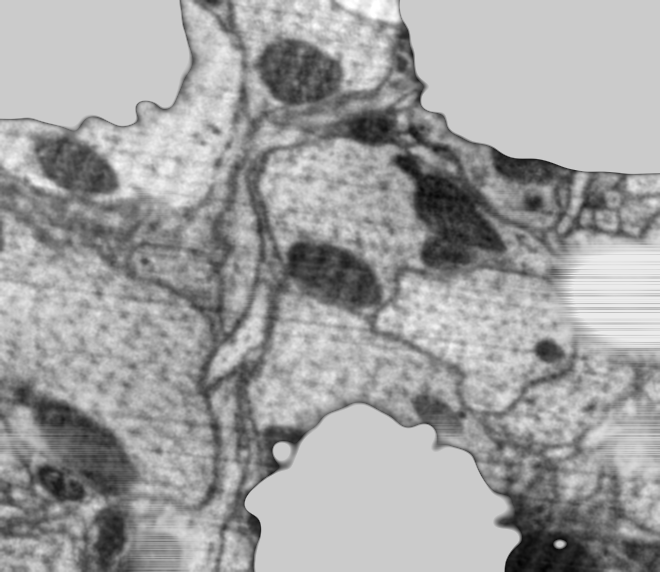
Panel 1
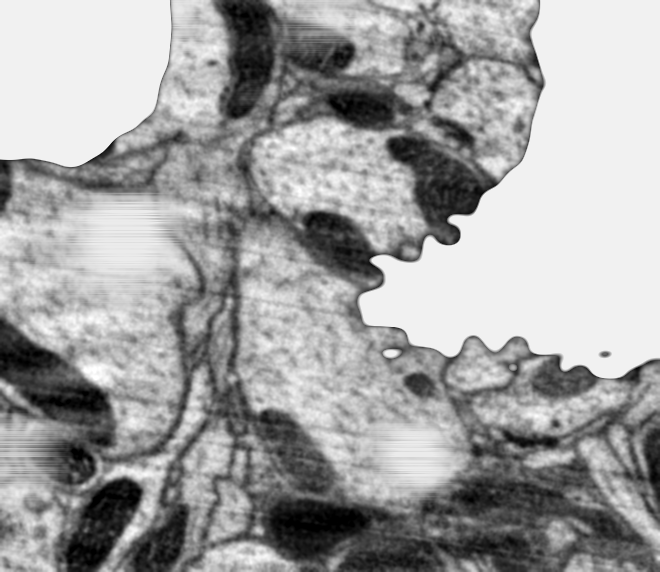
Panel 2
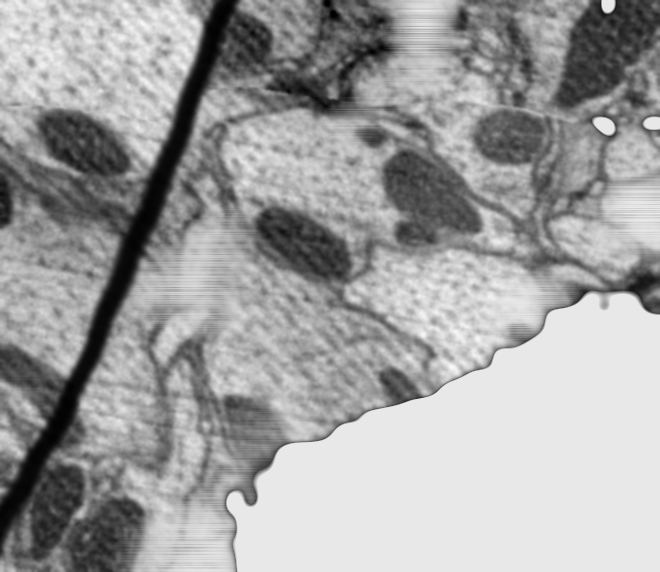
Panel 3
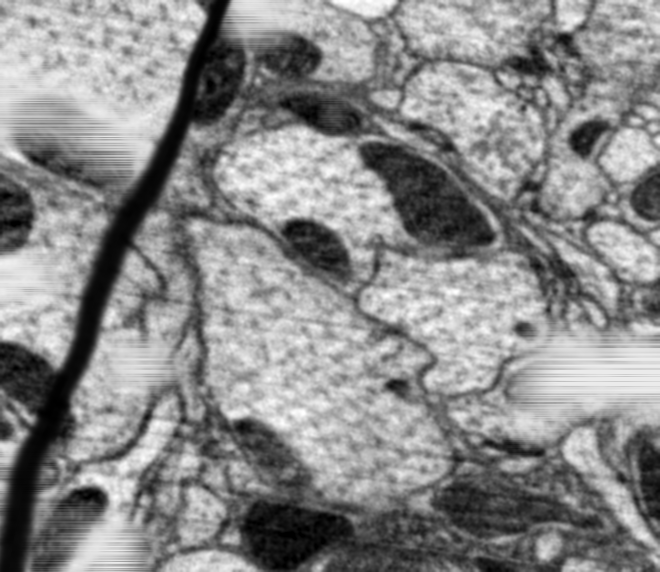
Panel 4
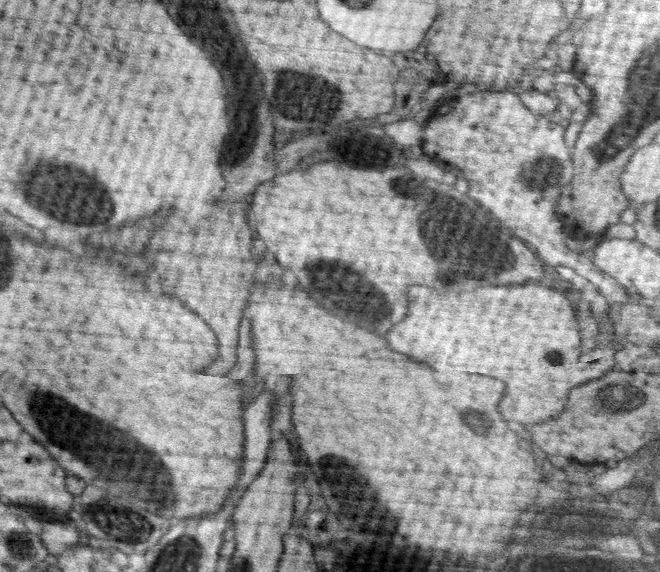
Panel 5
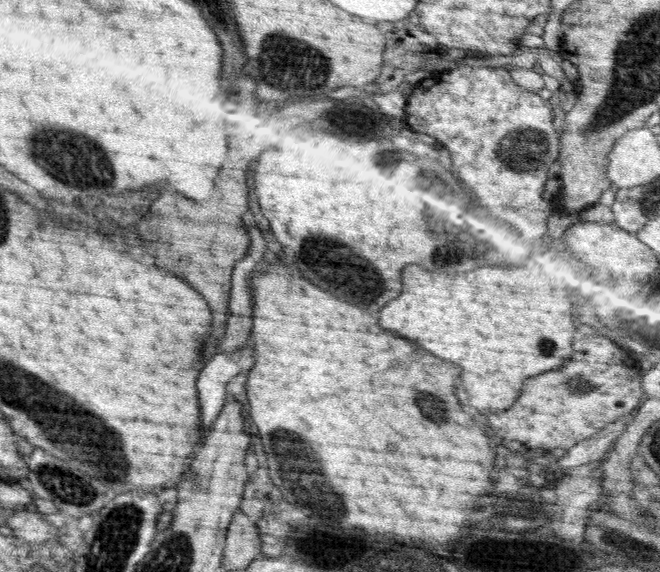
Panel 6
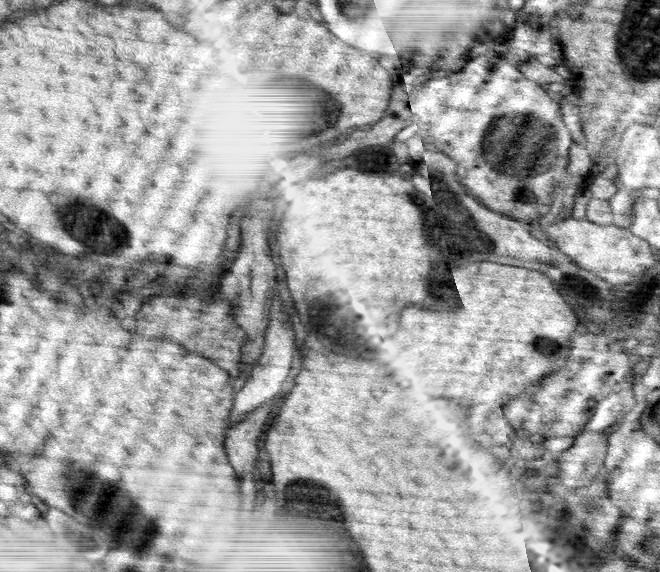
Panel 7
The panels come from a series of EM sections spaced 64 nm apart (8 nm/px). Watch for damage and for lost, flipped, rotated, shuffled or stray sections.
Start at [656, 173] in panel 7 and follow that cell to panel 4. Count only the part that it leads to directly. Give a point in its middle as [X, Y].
[631, 155]

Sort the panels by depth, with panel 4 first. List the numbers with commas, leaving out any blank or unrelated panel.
4, 2, 5, 6, 3, 1, 7

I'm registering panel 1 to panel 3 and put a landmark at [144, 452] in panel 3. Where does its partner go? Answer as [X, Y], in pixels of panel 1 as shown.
[184, 485]

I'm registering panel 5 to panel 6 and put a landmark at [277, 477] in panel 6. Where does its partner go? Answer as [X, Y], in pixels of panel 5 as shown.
[330, 504]

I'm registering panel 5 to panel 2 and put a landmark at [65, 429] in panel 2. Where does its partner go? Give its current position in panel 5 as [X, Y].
[121, 490]

